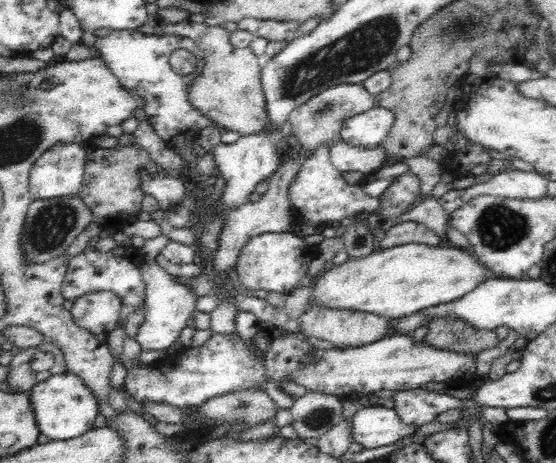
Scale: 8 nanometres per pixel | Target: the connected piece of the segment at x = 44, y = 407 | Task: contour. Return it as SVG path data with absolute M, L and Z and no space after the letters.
M59 373L37 384L28 392L31 407L35 411L35 421L40 433L53 440L69 440L93 429L95 418L99 415L99 400L77 376Z

